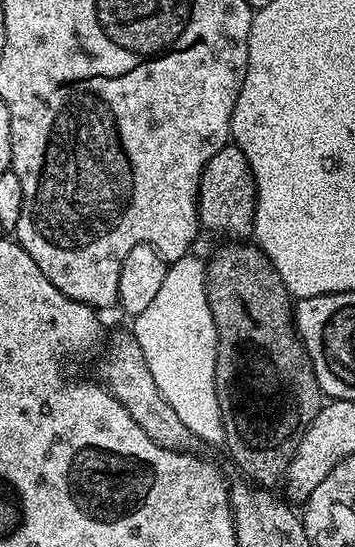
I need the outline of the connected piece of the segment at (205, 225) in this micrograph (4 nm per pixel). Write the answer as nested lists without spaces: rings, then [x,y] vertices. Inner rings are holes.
[[[237,146],[223,147],[205,165],[199,178],[199,225],[204,232],[216,231],[227,237],[247,237],[252,234],[255,225],[255,174],[251,172],[245,153]]]

